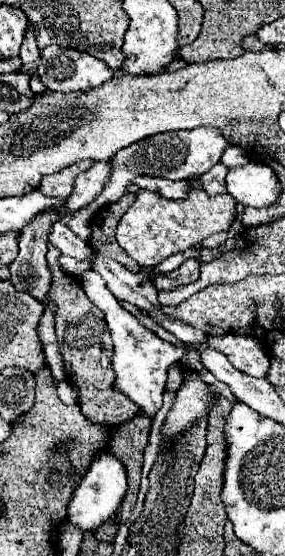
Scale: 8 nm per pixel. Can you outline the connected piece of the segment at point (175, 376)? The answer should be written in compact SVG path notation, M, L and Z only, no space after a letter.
M180 363L171 365L168 369L168 378L166 382L166 391L176 392L181 386L183 381L182 369Z

